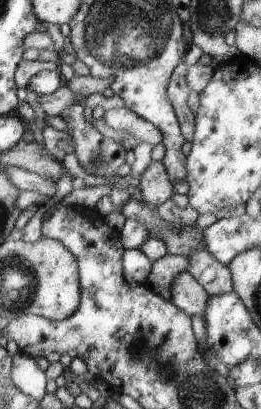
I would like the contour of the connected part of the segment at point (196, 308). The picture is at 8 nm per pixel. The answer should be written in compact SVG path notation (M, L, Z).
M186 269L178 273L170 283L170 299L187 313L204 320L209 294L199 281Z

